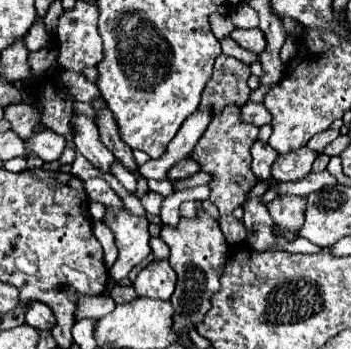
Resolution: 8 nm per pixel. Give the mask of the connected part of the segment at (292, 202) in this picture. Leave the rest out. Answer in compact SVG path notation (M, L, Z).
M278 195L272 203L268 203L268 211L270 211L274 223L282 231L288 231L288 233L294 233L294 235L302 229L304 209L306 209L306 199L304 197Z

